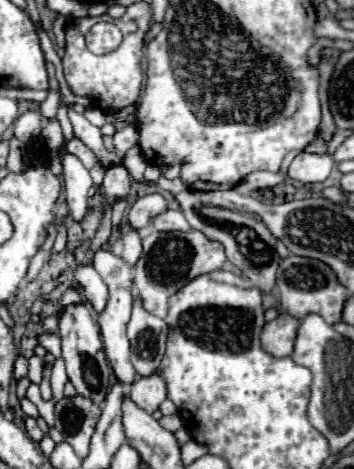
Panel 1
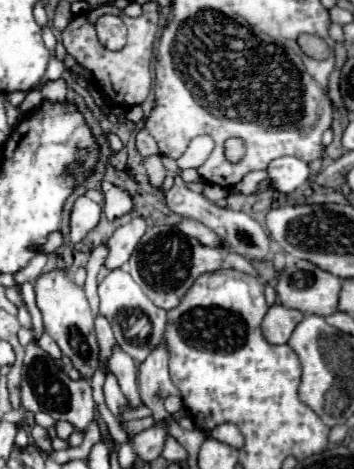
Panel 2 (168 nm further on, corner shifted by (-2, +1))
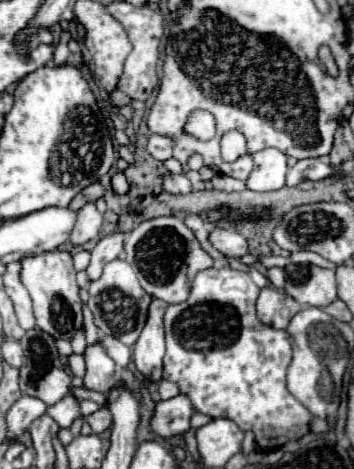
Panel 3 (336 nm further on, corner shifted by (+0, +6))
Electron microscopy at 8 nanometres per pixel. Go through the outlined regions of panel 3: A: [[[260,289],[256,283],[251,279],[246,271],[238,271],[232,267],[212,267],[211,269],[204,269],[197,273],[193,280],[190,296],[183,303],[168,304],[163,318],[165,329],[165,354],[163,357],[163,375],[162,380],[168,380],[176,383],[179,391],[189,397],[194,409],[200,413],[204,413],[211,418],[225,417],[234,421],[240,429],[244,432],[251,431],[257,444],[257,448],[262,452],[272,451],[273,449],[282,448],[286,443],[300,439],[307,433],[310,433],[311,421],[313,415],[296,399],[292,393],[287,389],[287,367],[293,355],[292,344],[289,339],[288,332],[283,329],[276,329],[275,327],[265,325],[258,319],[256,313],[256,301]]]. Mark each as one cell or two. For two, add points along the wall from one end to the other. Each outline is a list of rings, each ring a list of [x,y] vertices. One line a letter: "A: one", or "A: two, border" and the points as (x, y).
A: one

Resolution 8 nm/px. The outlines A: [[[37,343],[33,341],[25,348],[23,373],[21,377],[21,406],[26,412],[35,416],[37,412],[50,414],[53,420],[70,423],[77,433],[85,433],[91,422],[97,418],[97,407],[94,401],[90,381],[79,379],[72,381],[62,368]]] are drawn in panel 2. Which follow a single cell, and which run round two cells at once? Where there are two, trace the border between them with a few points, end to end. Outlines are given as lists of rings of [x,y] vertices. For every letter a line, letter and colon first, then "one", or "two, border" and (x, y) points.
A: one

